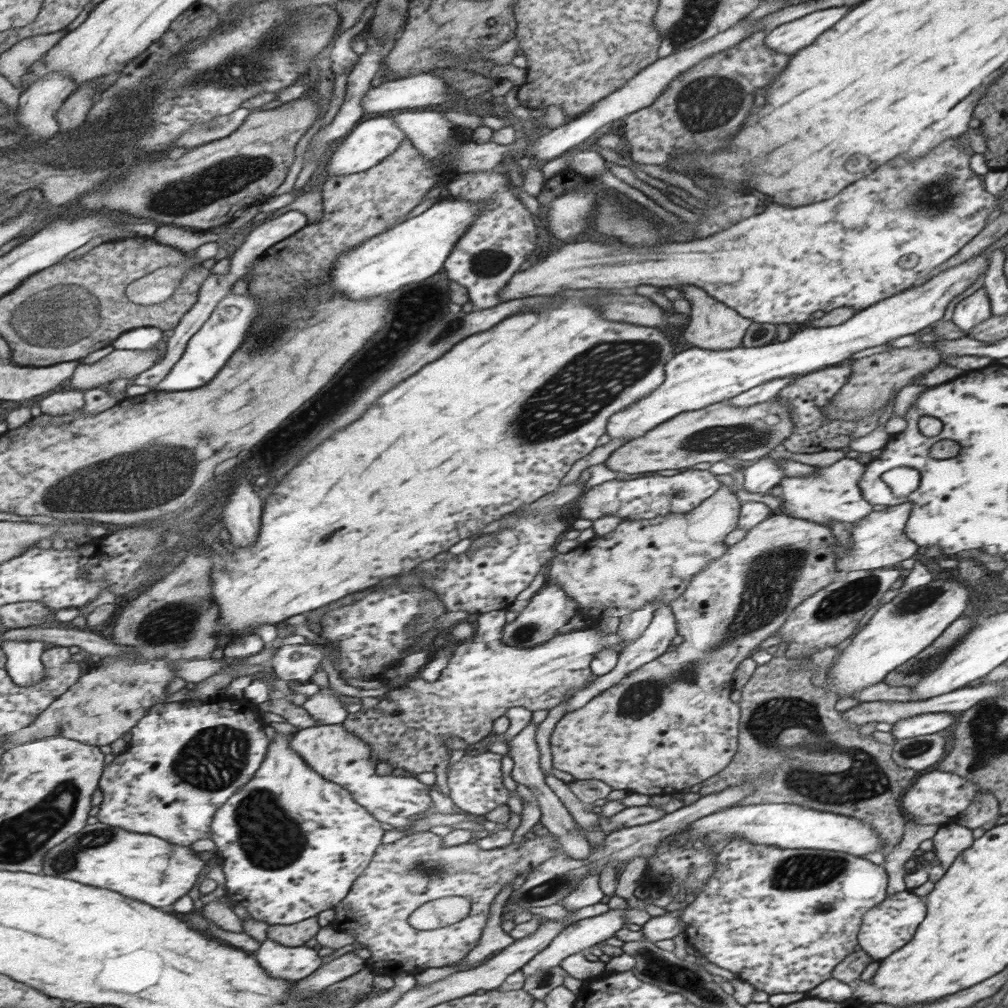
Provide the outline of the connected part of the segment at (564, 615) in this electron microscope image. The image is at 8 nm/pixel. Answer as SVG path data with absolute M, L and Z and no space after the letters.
M547 583L527 603L524 610L521 610L518 617L512 622L507 622L503 628L503 636L500 640L508 646L516 648L532 648L539 644L546 643L554 638L578 612L579 604L574 597L568 595L559 584Z

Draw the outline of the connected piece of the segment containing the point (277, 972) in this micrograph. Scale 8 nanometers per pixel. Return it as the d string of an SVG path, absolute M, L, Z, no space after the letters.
M267 938L258 950L257 960L262 968L272 972L272 976L298 982L314 975L325 965L325 959L318 951L318 948L308 946L284 946Z

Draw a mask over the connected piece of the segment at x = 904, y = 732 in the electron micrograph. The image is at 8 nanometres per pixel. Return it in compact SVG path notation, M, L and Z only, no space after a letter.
M927 712L926 714L900 720L900 722L893 725L891 733L892 736L895 736L895 740L898 741L914 736L941 732L949 729L957 718L958 713Z

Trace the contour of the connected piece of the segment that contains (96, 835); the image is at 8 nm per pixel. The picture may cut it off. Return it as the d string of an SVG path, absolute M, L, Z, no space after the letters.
M94 824L88 826L80 836L66 840L64 844L56 846L46 860L46 874L52 876L68 876L70 880L80 880L82 884L92 884L98 888L112 888L116 892L124 892L124 896L144 900L157 908L172 906L198 884L202 870L206 868L206 861L201 860L198 854L187 845L174 844L162 840L158 836L144 836L136 832L128 832L124 828L112 828L108 824Z

